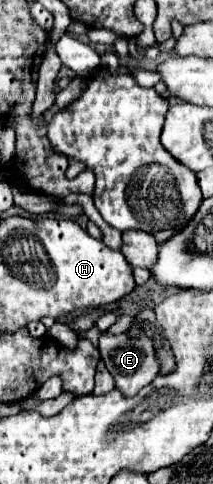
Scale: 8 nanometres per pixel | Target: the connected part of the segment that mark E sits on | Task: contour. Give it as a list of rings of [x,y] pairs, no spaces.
[[[101,333],[99,337],[99,351],[101,351],[101,359],[107,367],[107,371],[113,375],[115,379],[115,387],[119,387],[119,391],[123,391],[123,395],[135,395],[141,387],[149,385],[157,375],[159,375],[159,361],[157,361],[157,353],[155,347],[151,343],[149,337],[129,337],[127,333]]]

